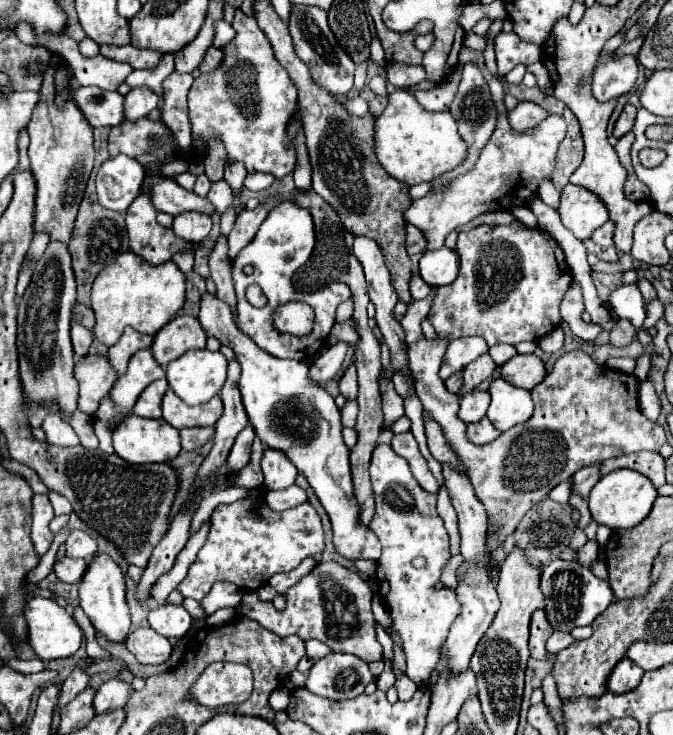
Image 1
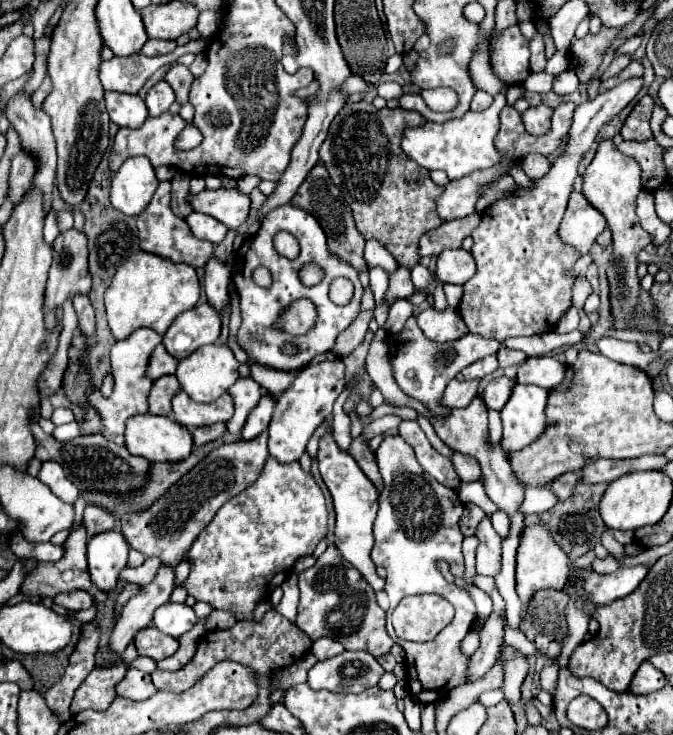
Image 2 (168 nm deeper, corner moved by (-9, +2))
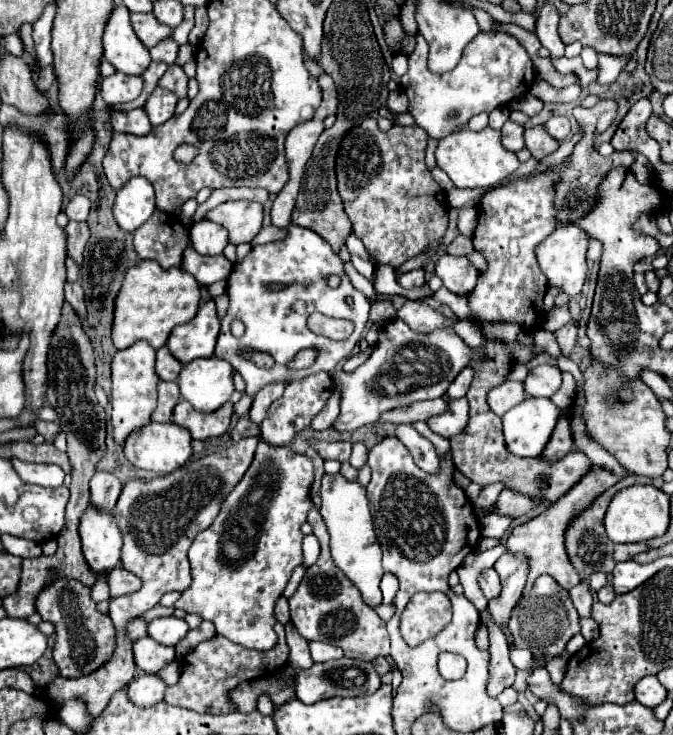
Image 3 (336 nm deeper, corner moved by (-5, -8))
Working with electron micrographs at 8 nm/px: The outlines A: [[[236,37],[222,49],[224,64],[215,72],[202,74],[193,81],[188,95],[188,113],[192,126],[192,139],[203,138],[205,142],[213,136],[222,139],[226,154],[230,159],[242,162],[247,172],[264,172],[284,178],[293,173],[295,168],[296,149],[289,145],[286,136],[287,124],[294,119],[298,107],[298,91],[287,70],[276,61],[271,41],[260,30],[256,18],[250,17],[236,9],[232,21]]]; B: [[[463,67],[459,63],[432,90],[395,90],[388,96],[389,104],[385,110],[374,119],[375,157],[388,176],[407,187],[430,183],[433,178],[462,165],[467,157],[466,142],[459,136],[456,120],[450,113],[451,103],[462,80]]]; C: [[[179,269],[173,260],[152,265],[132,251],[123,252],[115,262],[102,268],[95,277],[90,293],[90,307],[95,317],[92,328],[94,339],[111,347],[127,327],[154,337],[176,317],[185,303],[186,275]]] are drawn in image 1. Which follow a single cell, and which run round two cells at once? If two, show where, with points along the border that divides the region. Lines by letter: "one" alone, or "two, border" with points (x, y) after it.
A: one
B: two, border (412, 92), (414, 99), (423, 108), (430, 111), (449, 111)
C: one

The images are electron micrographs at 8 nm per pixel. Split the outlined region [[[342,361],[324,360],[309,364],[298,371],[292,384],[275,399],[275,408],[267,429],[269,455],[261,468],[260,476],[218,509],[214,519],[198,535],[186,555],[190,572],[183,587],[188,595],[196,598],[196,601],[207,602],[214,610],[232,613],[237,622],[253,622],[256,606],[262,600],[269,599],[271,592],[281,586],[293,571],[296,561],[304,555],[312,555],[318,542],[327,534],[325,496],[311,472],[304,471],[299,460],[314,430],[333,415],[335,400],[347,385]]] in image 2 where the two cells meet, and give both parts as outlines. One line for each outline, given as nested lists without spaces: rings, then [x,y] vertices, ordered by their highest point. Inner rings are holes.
[[[324,360],[317,364],[309,364],[298,371],[292,384],[278,399],[275,399],[275,408],[267,429],[269,436],[267,448],[273,459],[278,459],[280,463],[299,461],[314,430],[333,415],[335,400],[347,385],[344,379],[345,365],[342,361]]]
[[[268,455],[260,476],[225,502],[193,542],[186,555],[190,572],[183,582],[188,595],[196,601],[207,602],[214,610],[232,613],[237,622],[253,622],[256,606],[269,599],[271,592],[281,586],[293,571],[296,561],[304,555],[312,555],[318,542],[327,534],[325,496],[312,476],[310,471],[304,471],[300,461],[280,463]]]

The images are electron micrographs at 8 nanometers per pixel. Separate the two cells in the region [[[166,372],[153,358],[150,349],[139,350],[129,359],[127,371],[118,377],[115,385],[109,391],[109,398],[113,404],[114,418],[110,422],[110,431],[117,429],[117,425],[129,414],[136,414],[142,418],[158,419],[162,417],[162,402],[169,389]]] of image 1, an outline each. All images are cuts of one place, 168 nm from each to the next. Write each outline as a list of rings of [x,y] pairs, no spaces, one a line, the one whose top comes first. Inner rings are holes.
[[[150,349],[139,350],[129,359],[127,371],[118,377],[115,385],[109,391],[109,398],[113,404],[114,418],[110,422],[110,431],[117,429],[117,425],[133,412],[141,392],[149,384],[166,377],[163,367],[153,358]]]
[[[166,377],[149,384],[137,399],[132,414],[142,418],[161,418],[163,398],[169,387]]]

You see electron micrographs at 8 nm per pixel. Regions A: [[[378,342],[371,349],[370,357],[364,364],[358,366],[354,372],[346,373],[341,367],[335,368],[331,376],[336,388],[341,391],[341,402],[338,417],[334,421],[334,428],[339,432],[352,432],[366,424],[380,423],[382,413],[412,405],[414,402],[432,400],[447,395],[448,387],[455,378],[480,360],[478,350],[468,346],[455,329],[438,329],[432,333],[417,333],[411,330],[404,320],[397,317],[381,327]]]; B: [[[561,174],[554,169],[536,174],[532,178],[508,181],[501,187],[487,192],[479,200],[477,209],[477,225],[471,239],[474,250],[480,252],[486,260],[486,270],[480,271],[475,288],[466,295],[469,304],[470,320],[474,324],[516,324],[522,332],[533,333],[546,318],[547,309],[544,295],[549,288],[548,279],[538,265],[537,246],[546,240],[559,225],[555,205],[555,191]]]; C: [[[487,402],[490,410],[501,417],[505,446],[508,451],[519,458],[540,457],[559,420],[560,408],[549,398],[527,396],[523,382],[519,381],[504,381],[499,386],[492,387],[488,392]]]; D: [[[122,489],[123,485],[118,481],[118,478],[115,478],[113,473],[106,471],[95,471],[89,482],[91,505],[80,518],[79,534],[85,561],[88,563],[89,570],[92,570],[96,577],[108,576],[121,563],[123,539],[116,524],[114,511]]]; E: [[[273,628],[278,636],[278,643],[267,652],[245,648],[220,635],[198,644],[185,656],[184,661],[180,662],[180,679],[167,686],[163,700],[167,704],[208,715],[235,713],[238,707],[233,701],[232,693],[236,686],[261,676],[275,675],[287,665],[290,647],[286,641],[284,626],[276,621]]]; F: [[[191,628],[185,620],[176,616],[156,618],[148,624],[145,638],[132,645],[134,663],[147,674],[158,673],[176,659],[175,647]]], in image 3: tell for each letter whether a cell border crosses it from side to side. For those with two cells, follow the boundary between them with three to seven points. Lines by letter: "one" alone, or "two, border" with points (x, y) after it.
A: one
B: one
C: two, border (528, 396), (510, 407), (501, 417)
D: two, border (91, 506), (107, 513), (113, 513)
E: one
F: two, border (149, 636), (160, 643), (174, 647)

